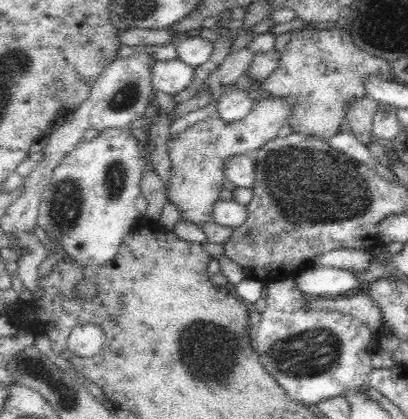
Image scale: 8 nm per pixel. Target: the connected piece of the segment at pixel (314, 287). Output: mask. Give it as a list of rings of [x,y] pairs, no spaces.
[[[311,268],[290,277],[302,295],[313,299],[334,299],[351,295],[360,287],[351,271],[340,268]]]

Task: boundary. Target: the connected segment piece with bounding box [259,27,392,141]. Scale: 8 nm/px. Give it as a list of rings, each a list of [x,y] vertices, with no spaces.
[[[309,27],[296,30],[292,34],[290,42],[280,52],[280,60],[278,60],[276,70],[266,80],[259,83],[259,88],[261,92],[268,92],[272,97],[289,98],[290,102],[297,104],[289,118],[289,131],[296,131],[314,138],[323,138],[327,141],[330,136],[334,136],[338,132],[340,124],[344,123],[348,102],[350,100],[354,102],[354,100],[364,97],[362,79],[373,75],[380,75],[392,80],[389,61],[372,56],[358,48],[347,28],[340,31],[338,28],[318,30]]]

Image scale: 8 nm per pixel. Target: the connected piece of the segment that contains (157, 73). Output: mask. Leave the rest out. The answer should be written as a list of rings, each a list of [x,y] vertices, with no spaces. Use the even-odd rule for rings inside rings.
[[[155,60],[150,66],[151,84],[154,90],[174,95],[190,85],[197,74],[196,68],[184,64],[181,60]]]

